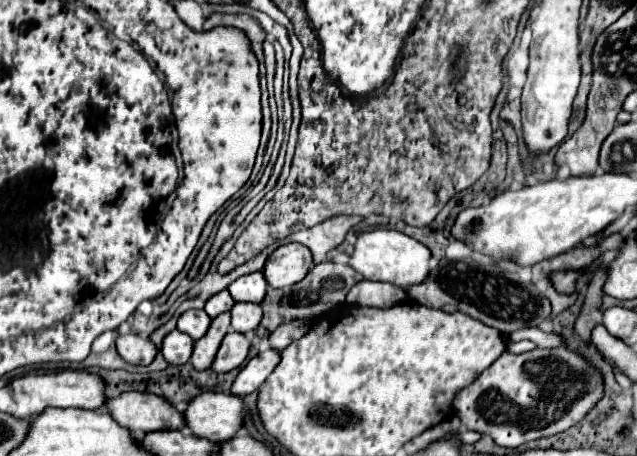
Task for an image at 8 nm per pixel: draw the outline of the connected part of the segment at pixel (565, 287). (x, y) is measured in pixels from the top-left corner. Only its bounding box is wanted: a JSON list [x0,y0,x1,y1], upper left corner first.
[550,270,580,294]

